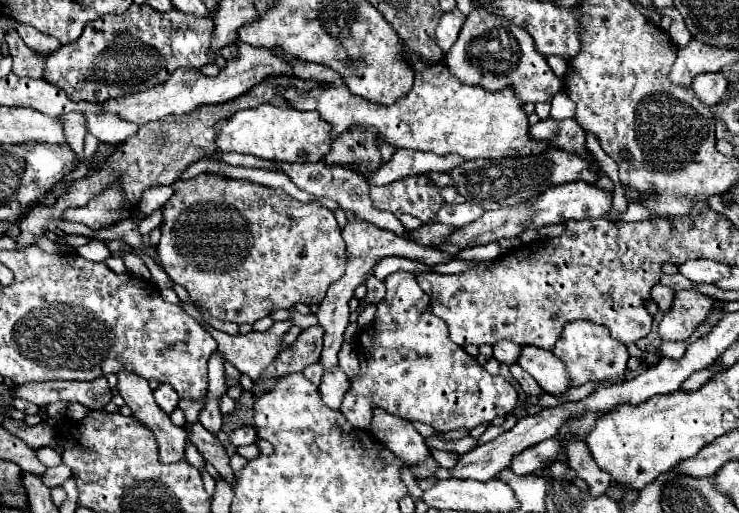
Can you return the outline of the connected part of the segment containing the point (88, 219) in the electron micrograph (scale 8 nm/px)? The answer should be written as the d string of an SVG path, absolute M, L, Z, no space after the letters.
M119 183L101 191L87 205L67 209L61 215L61 219L71 221L71 223L83 223L93 231L115 225L127 217L131 217L131 207L127 207L125 195L123 195Z

